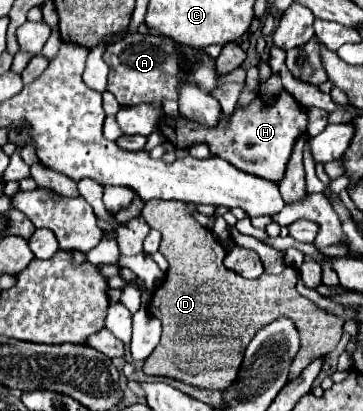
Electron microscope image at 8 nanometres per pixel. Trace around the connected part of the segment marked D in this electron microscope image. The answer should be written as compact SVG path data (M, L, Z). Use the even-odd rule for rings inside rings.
M150 199L146 201L146 207L142 210L142 217L149 227L162 233L162 243L160 243L160 253L170 261L170 269L166 273L164 283L154 291L152 303L148 309L152 315L156 315L162 321L164 333L158 349L144 361L144 373L146 375L162 375L162 377L172 377L178 379L186 385L200 387L200 389L226 389L226 385L232 385L232 381L238 375L244 349L250 343L250 337L270 321L278 319L280 315L288 315L294 319L300 335L302 335L302 347L292 363L290 369L290 379L296 379L314 359L328 355L330 351L336 349L340 337L342 337L342 327L344 319L320 309L306 297L298 295L296 291L296 273L292 267L286 267L280 275L268 275L264 273L262 277L250 281L240 277L238 273L230 271L224 267L224 257L226 251L222 245L214 239L212 231L202 227L190 213L190 209L182 201L162 201L162 199Z

